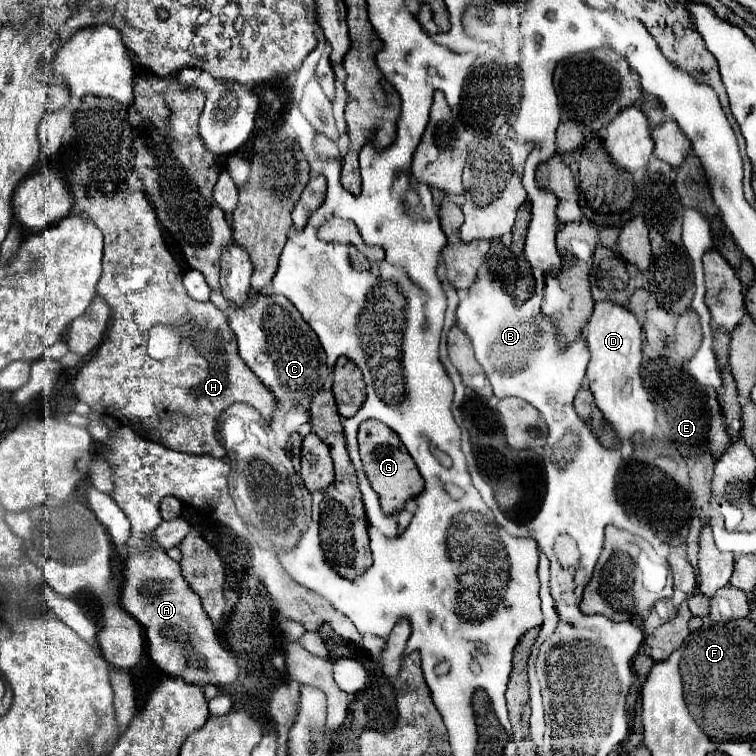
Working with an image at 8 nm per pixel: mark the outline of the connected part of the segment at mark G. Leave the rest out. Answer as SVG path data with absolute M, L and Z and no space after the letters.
M376 420L362 422L360 430L358 430L358 444L360 444L360 458L364 464L364 474L368 476L372 488L378 492L382 510L386 514L400 512L408 498L414 498L424 490L424 480L416 468L412 456L402 446L398 434L392 428L388 428L382 422L376 422Z

